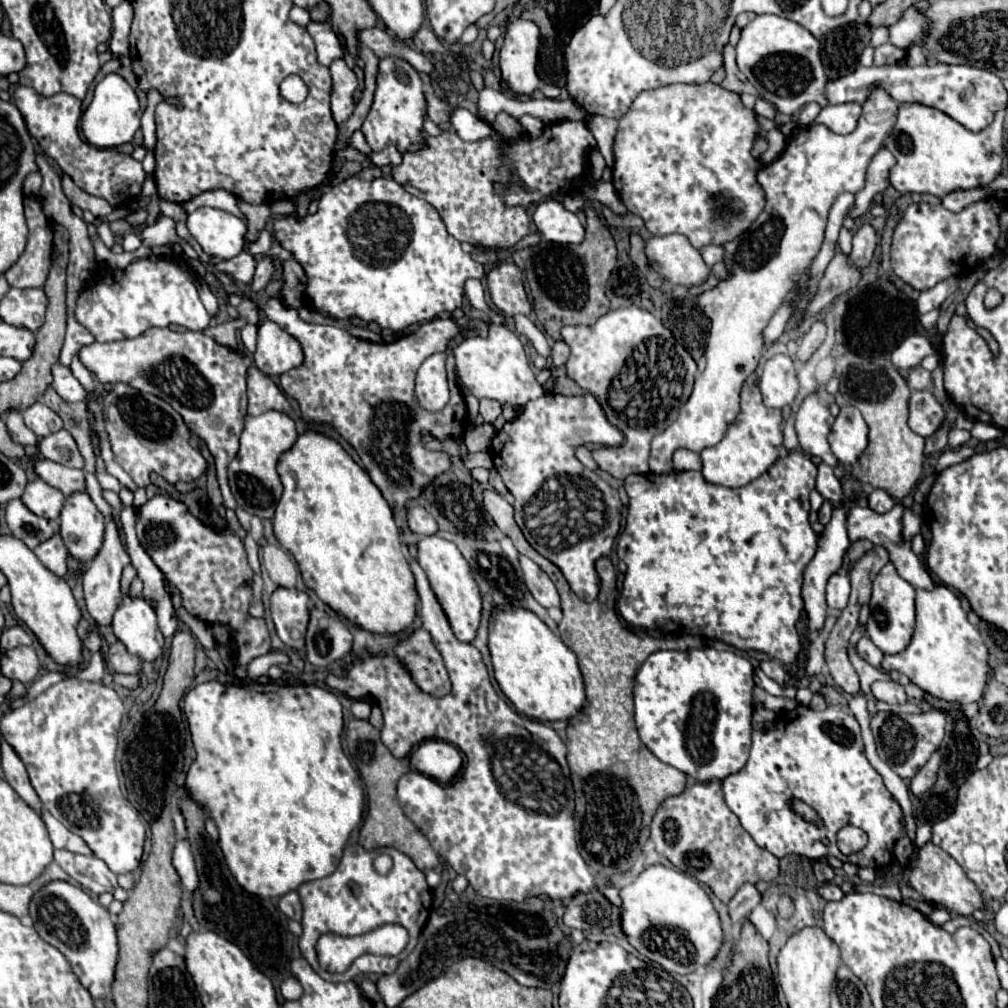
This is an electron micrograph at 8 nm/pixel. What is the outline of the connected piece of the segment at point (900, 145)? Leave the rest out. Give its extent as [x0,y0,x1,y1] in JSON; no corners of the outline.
[884,103,1006,197]

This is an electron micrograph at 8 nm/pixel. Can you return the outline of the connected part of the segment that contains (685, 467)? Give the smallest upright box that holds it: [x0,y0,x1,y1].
[672,449,700,471]

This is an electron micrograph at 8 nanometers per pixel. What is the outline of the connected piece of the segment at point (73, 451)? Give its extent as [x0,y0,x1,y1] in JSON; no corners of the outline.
[38,429,84,469]

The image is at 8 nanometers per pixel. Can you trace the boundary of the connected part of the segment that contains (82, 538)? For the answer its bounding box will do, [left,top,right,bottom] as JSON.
[60,491,104,561]

